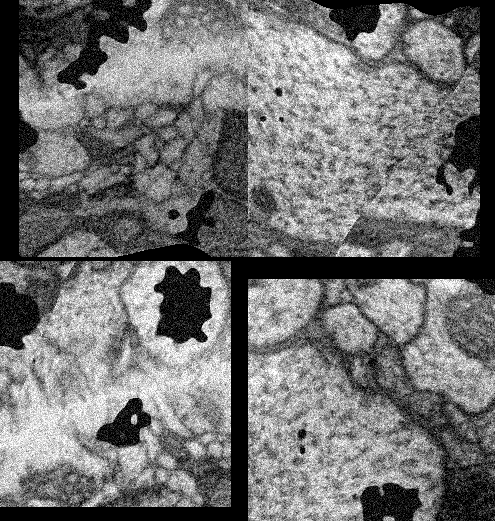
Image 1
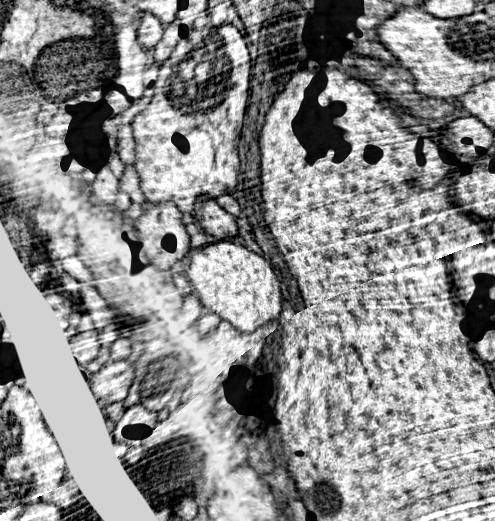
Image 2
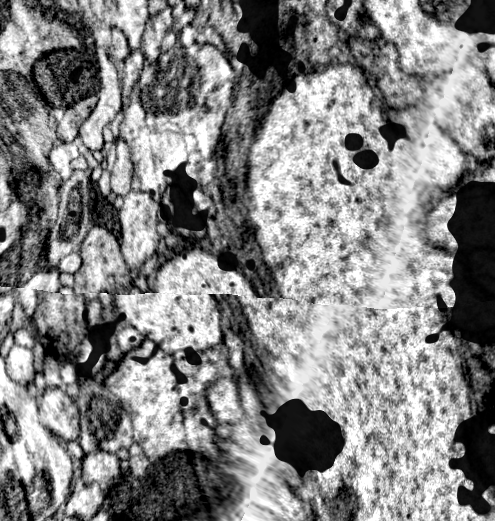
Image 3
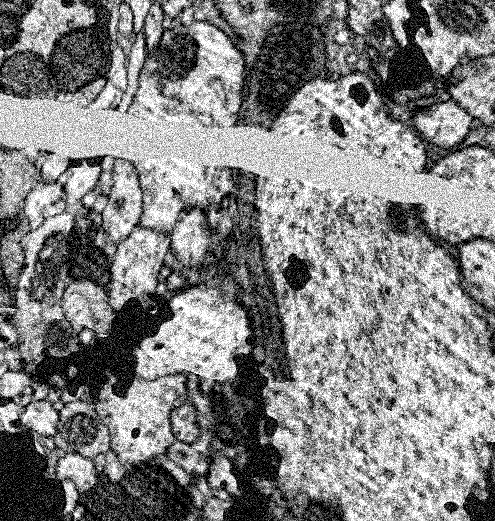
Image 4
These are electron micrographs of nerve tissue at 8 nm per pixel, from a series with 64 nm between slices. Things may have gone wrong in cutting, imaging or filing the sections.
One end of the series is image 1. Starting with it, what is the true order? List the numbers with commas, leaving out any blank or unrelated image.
1, 2, 3, 4

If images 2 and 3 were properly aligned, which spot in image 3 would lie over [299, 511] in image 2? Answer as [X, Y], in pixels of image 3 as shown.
[325, 517]

